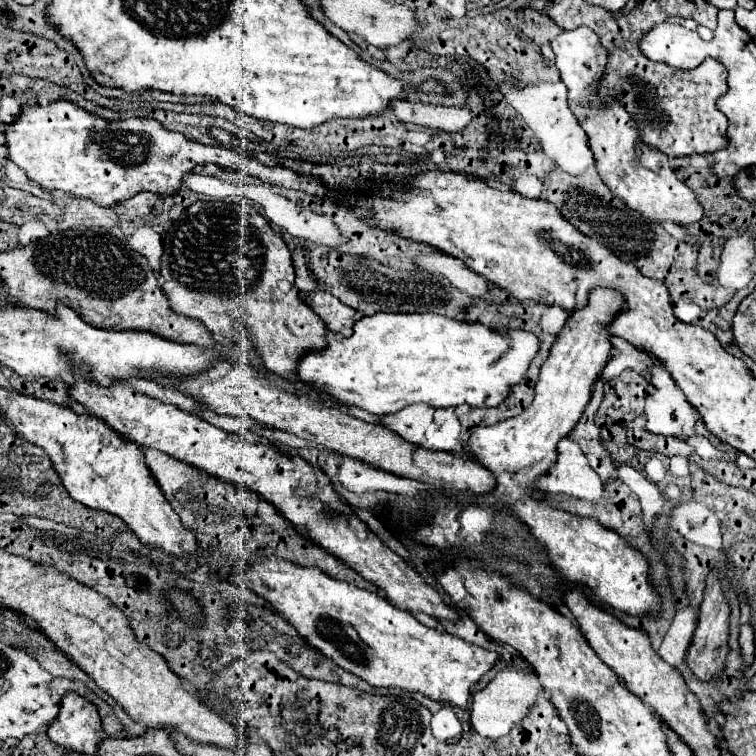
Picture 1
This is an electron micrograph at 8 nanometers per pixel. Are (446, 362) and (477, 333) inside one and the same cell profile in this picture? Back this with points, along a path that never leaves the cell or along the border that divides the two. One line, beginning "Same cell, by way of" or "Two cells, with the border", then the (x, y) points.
Same cell, by way of (461, 360)

